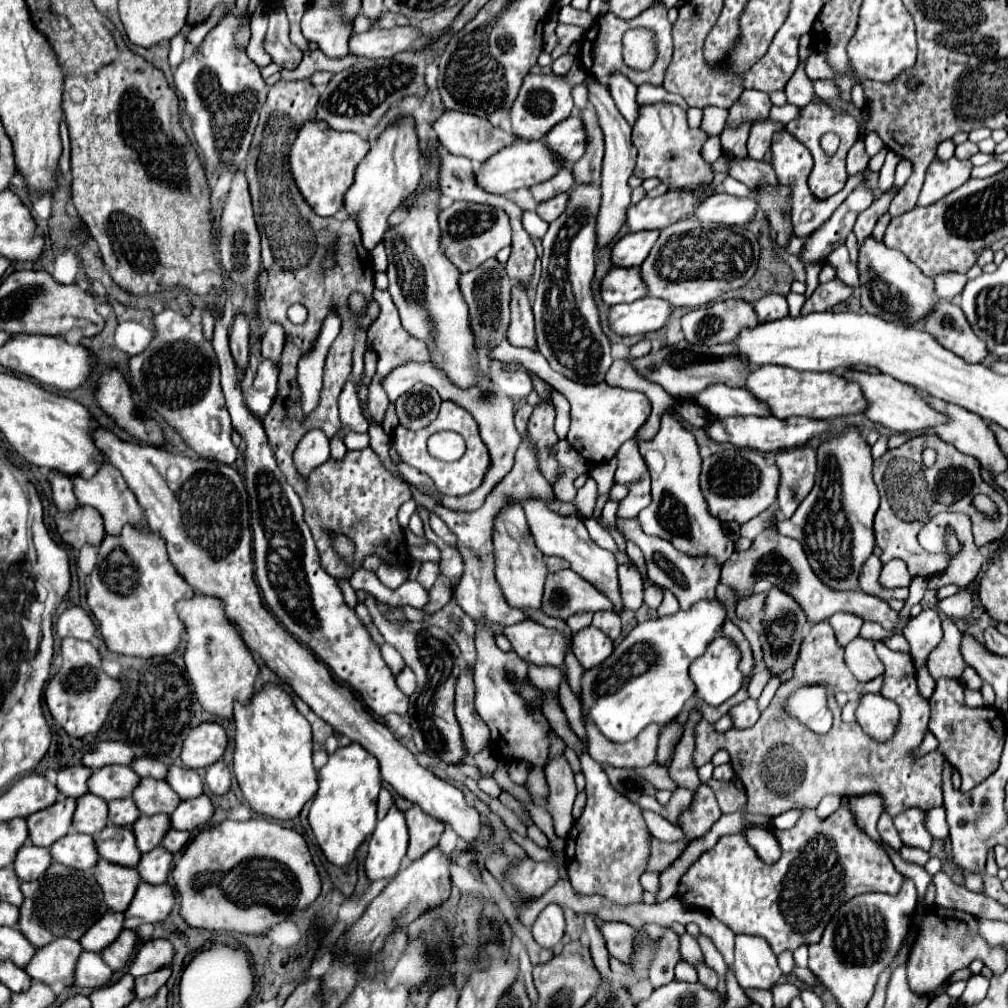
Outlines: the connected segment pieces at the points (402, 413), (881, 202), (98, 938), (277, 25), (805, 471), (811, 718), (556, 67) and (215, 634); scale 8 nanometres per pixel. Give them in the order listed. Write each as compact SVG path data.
M415 384L407 394L395 402L399 424L409 430L419 430L431 424L439 412L441 398L433 386Z
M893 188L891 192L881 194L879 200L875 200L865 212L861 212L858 215L853 232L855 233L857 240L859 240L859 244L863 242L863 238L867 238L867 236L873 232L877 220L881 218L881 214L885 214L885 212L889 210L889 204L891 204L891 200L893 200L893 196L895 196L897 192L899 192L899 190Z
M107 912L103 914L103 918L99 918L99 922L95 922L95 926L91 926L91 930L87 930L87 934L83 934L79 942L83 950L101 952L119 936L121 930L123 930L123 914Z
M269 12L269 30L265 34L263 46L271 54L275 64L291 62L291 68L301 62L301 50L289 40L289 22L285 12Z
M809 446L777 452L775 456L781 480L777 504L783 518L791 518L797 506L811 492L815 482L815 452Z
M809 684L797 688L785 702L783 712L799 720L803 726L817 734L827 734L831 728L831 710L827 708L827 686Z
M563 54L563 56L559 56L557 60L553 60L551 70L553 70L553 74L565 74L565 72L569 72L569 68L573 66L573 62L575 62L575 58L573 58L571 54Z
M205 594L193 596L191 600L177 604L179 616L187 626L187 646L185 646L185 666L195 686L195 694L205 712L233 720L233 704L247 704L255 694L255 680L259 674L259 664L251 650L245 646L237 630L229 624L225 616L223 602L209 598Z

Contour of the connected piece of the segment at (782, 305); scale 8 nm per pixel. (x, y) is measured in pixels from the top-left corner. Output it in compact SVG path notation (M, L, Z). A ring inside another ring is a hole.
M767 294L761 300L755 302L755 314L759 322L771 322L771 320L779 320L785 318L789 314L787 310L787 302L783 296L779 294Z

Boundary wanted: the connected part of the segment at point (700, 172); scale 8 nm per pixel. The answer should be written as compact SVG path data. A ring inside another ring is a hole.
M649 104L639 108L639 118L633 126L633 144L639 150L635 176L659 178L669 188L695 188L713 180L711 166L701 158L701 146L707 140L703 130L691 130L687 126L687 114L677 104Z

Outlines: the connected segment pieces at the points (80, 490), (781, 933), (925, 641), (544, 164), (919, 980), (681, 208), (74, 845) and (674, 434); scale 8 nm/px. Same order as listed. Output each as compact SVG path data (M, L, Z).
M111 464L101 466L101 470L93 478L89 478L89 480L83 480L81 476L75 476L73 478L73 486L75 486L75 496L77 496L79 504L93 506L101 514L101 518L105 522L105 532L107 534L111 534L111 536L119 534L119 530L123 530L125 524L131 524L131 526L135 526L139 530L147 528L143 510L141 510L135 494L127 488L123 476L119 474L119 470L115 470L115 466L111 466Z
M839 806L829 818L823 820L817 816L817 812L805 812L793 828L771 828L771 832L781 846L781 858L775 864L763 862L753 846L747 842L743 832L721 836L717 844L711 850L703 852L681 876L677 900L685 906L711 912L735 934L753 934L765 938L771 950L775 954L781 954L783 950L795 950L803 944L819 942L833 912L849 898L863 892L895 894L899 890L901 874L895 870L887 850L859 828L853 812L843 806Z
M925 608L919 616L911 618L903 634L909 640L915 666L925 666L931 650L943 638L943 630L939 624L939 612L933 608Z
M517 140L515 144L499 150L495 156L491 156L487 162L481 164L481 170L477 170L477 182L487 192L507 194L517 188L531 188L539 182L545 182L547 178L553 178L563 166L565 166L563 158L557 158L557 154L547 146L545 140L537 142Z
M939 906L927 908L907 958L907 980L911 990L917 994L927 994L941 986L951 972L967 968L973 960L983 960L994 975L1001 975L1007 968L1005 946L987 946L987 942L983 942L983 938L979 936L977 926L977 918L967 912L947 910Z
M711 186L701 190L669 190L657 198L643 198L639 204L629 206L627 226L631 232L663 230L679 220L687 220L691 210L695 210L695 202L707 198L705 190L711 190Z
M69 832L67 836L59 838L59 842L49 848L49 852L53 862L71 866L75 870L91 870L99 860L93 838L77 832Z
M667 412L661 418L659 434L651 440L639 440L639 452L647 464L653 486L651 504L637 516L643 532L669 540L691 558L715 558L721 566L733 554L733 542L723 534L721 522L707 512L707 502L699 488L701 458L695 436Z

